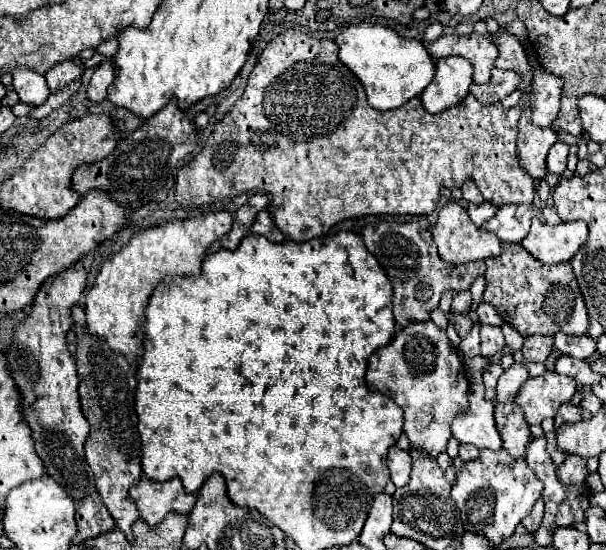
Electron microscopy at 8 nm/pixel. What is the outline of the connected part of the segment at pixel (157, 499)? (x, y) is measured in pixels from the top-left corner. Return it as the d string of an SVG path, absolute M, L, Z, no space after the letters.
M143 478L129 490L129 498L137 504L139 516L153 528L157 526L165 514L187 514L193 508L193 502L197 500L195 494L187 494L183 490L183 484L179 478L167 480L167 482L151 482L149 478Z

